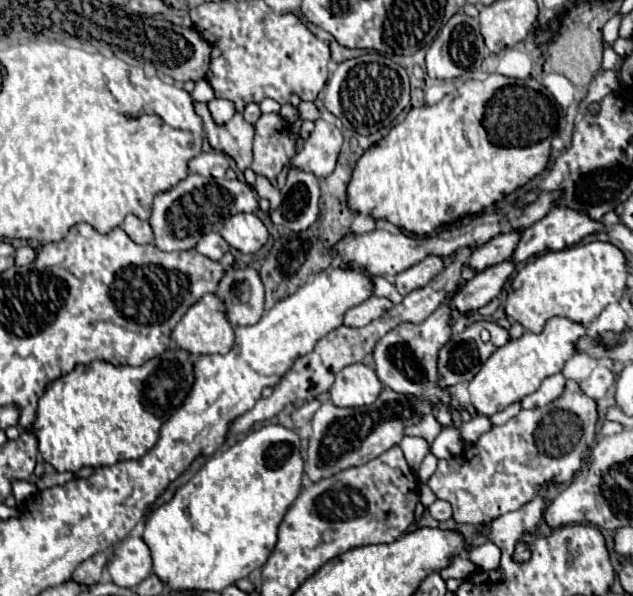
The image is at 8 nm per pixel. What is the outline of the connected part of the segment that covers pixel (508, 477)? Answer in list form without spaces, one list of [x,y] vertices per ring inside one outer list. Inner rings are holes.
[[[567,380],[561,398],[545,408],[521,410],[503,426],[493,426],[465,456],[439,460],[427,486],[453,508],[455,522],[489,522],[531,502],[545,482],[565,484],[579,470],[585,452],[595,442],[597,404],[575,380]],[[591,426],[591,432],[587,430]]]

